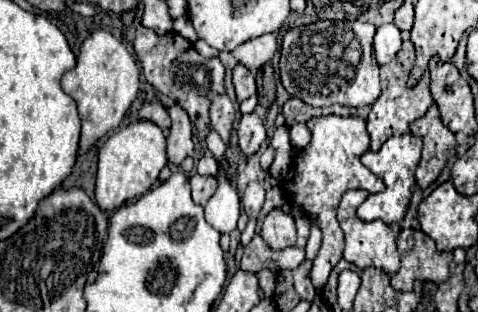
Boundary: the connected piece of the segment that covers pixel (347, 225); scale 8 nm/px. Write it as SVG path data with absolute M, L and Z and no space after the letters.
M348 190L342 196L342 202L338 206L338 222L346 234L346 250L344 250L344 258L352 264L356 264L360 270L368 268L368 266L376 266L382 268L388 276L394 276L400 268L400 254L397 250L396 236L392 234L392 230L388 224L384 222L362 222L356 216L356 208L368 198L370 194L366 190Z

